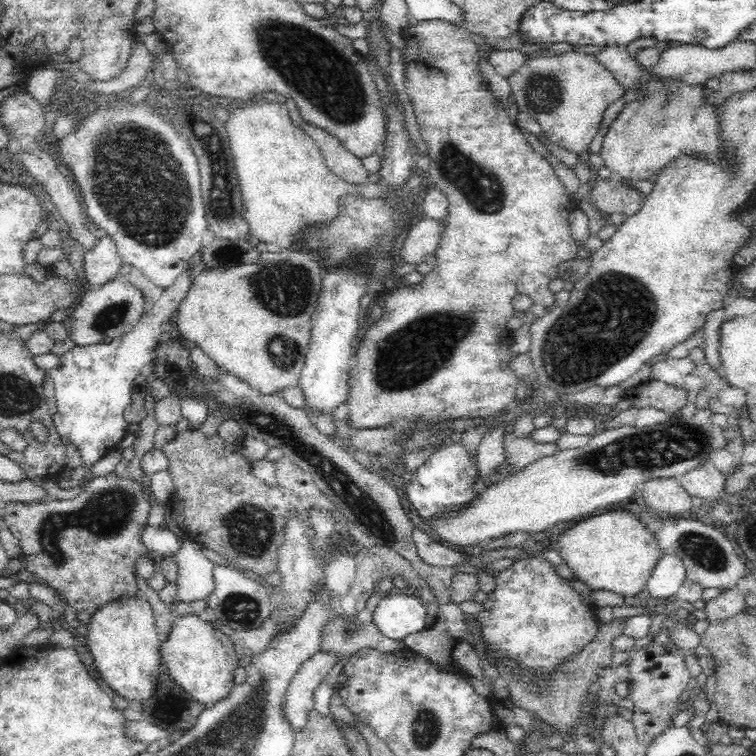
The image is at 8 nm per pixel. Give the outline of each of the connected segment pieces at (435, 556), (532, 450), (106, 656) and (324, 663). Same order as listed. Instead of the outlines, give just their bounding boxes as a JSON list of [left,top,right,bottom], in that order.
[[412,520,462,568],[488,431,557,485],[85,598,164,708],[283,650,340,733]]

